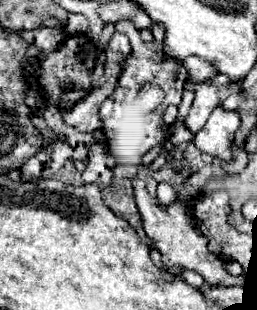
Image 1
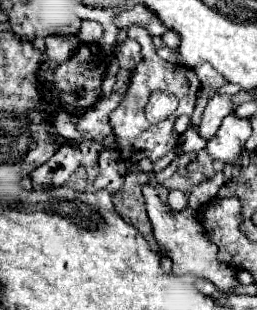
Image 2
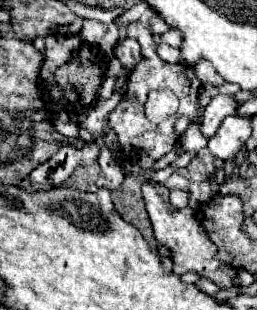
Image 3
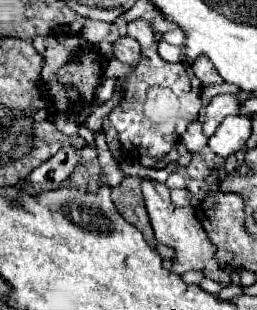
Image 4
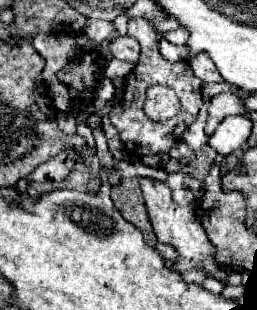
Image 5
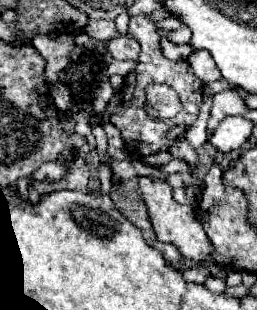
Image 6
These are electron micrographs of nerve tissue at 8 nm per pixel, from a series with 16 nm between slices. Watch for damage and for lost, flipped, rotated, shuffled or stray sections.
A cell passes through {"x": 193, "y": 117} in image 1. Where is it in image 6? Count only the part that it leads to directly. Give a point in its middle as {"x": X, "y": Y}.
{"x": 228, "y": 103}

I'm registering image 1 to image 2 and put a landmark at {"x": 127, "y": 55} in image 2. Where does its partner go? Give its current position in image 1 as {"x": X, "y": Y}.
{"x": 115, "y": 47}

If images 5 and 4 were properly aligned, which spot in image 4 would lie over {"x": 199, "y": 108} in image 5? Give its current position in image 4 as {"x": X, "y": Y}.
{"x": 199, "y": 108}

